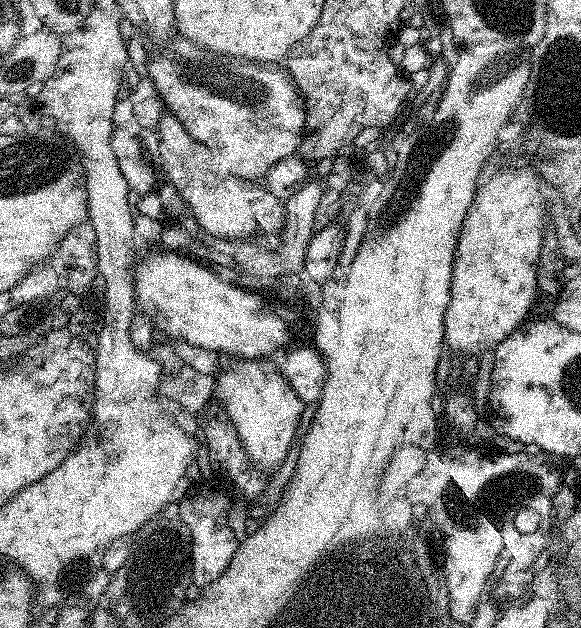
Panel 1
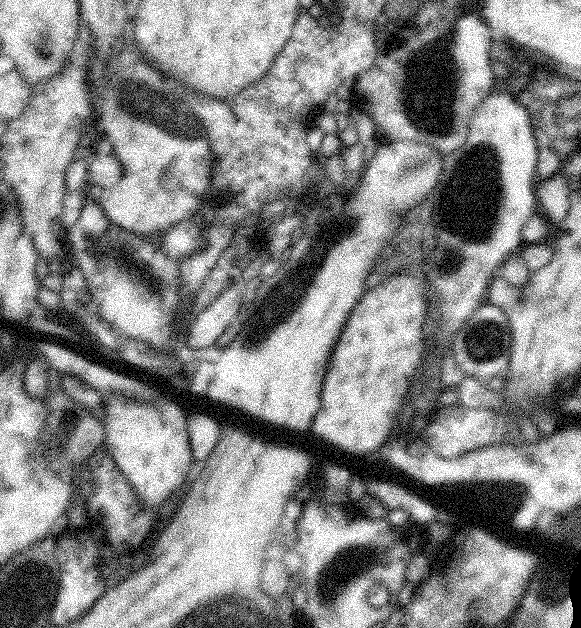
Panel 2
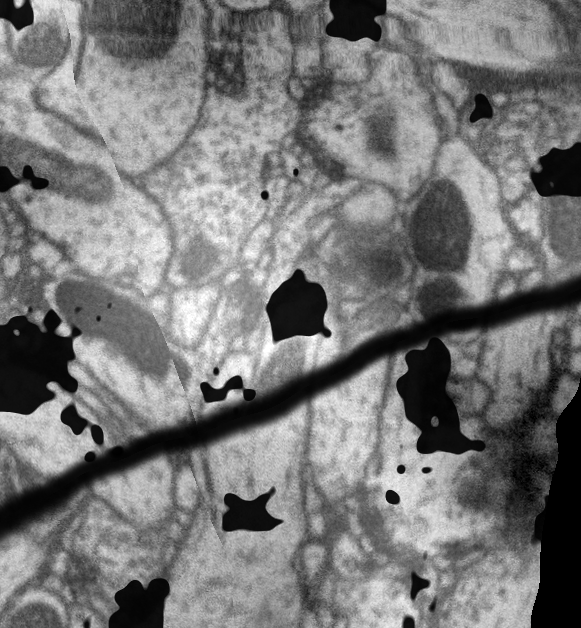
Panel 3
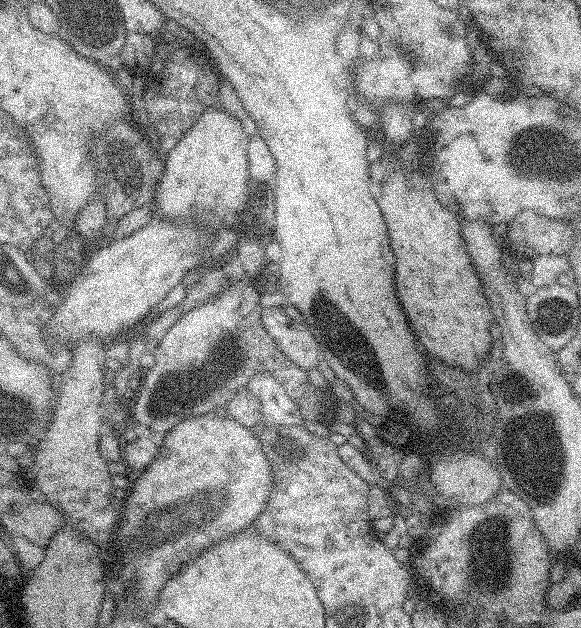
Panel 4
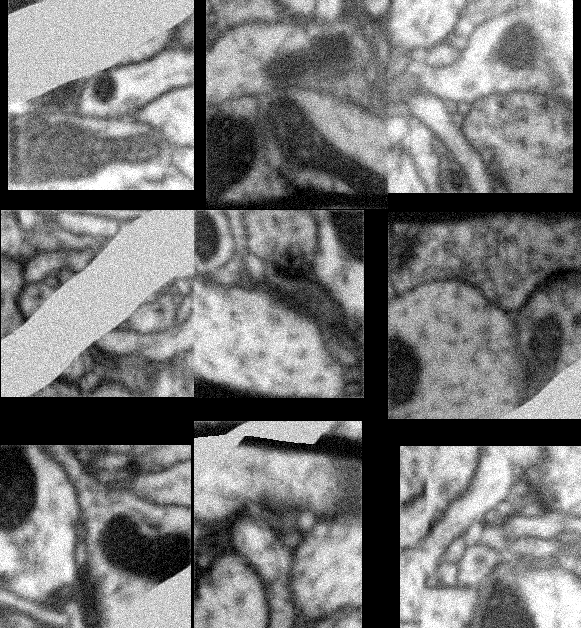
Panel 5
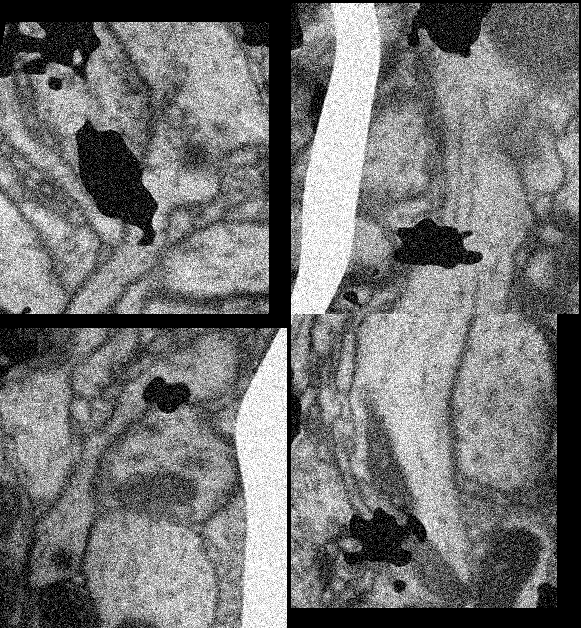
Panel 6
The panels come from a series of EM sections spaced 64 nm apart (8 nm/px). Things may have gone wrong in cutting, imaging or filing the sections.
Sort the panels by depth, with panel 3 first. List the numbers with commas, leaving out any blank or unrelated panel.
3, 4, 2, 1, 6, 5

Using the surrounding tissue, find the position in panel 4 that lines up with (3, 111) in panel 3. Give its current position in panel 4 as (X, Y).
(123, 591)

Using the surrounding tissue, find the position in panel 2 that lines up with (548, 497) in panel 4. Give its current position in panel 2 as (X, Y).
(486, 152)

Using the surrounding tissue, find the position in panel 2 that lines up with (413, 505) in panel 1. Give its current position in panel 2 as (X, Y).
(284, 584)

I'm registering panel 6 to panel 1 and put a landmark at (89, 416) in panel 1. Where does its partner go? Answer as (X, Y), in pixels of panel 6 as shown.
(148, 119)

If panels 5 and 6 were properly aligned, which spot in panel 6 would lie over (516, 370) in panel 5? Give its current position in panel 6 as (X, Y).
(154, 512)

